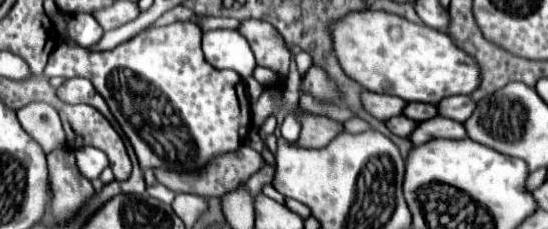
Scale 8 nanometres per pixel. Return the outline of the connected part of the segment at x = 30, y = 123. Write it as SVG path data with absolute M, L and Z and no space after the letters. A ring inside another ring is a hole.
M33 101L17 111L21 127L41 145L45 153L65 145L65 133L57 111L43 101Z

